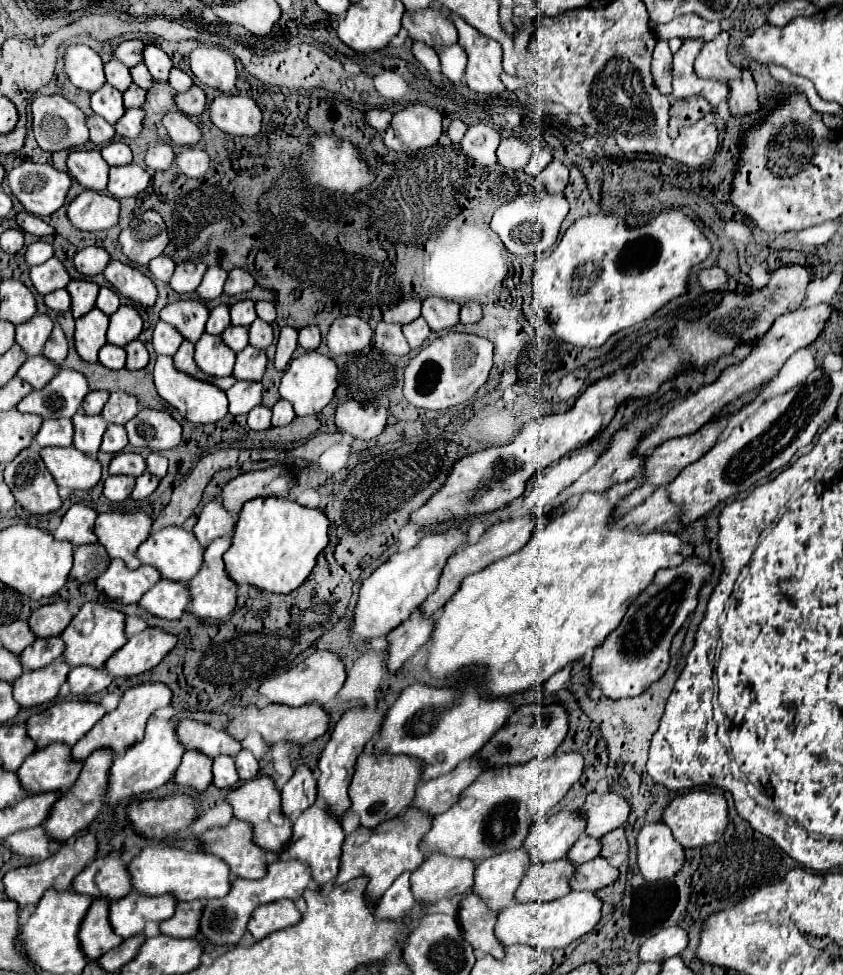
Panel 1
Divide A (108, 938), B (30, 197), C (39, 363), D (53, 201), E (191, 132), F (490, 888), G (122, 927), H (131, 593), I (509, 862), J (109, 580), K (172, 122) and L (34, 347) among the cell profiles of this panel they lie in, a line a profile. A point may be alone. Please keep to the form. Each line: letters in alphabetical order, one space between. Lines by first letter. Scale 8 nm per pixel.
A
B D
C
E K
F I
G
H J
L

